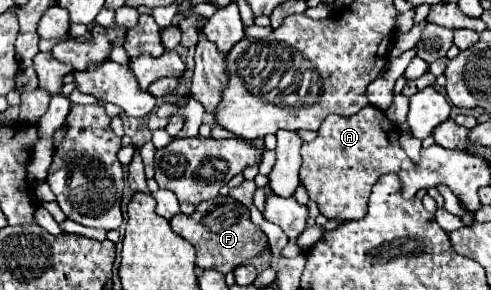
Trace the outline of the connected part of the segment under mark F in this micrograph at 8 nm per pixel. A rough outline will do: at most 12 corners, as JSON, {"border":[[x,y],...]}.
{"border":[[233,197],[169,223],[197,267],[229,273],[267,247]]}

